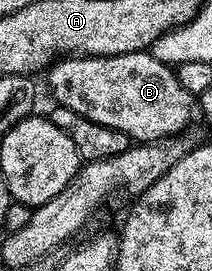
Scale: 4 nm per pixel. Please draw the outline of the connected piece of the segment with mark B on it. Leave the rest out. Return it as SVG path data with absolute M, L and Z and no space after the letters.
M153 52L120 54L95 58L92 56L65 56L48 67L49 90L58 102L58 107L75 111L85 118L95 120L109 128L123 132L134 143L157 143L165 138L180 135L195 116L195 98L180 83L178 71L167 63L160 62Z

